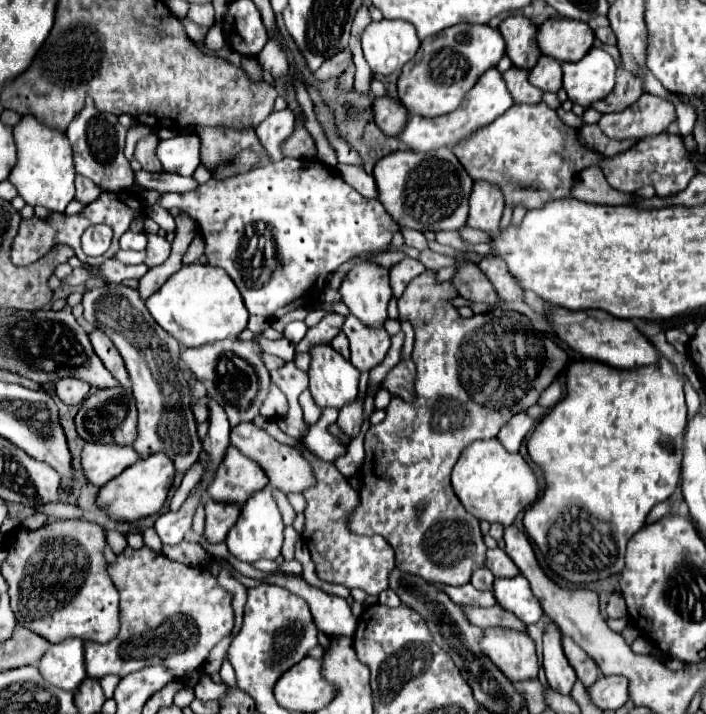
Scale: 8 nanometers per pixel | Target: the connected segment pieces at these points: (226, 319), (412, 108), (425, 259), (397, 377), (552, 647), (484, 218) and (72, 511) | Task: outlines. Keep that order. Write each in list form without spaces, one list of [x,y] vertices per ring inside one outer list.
[[[197,262],[177,270],[153,296],[147,298],[145,304],[155,322],[173,338],[177,338],[185,348],[225,338],[237,338],[239,332],[247,328],[249,318],[249,312],[241,302],[241,294],[229,274],[217,266]]]
[[[457,24],[441,30],[441,34],[429,36],[421,42],[415,58],[403,66],[403,72],[397,80],[397,92],[401,104],[407,106],[411,116],[437,118],[453,112],[477,78],[505,54],[505,42],[499,30],[491,26],[473,26]]]
[[[423,250],[421,252],[421,262],[429,270],[441,270],[445,266],[453,266],[455,264],[455,260],[451,256],[443,256],[443,254],[437,254],[433,250]]]
[[[401,360],[399,364],[395,364],[385,380],[379,384],[379,388],[389,390],[391,396],[397,396],[405,402],[413,402],[415,398],[415,364],[413,360]]]
[[[547,622],[543,626],[543,670],[553,690],[561,694],[571,692],[577,676],[571,670],[571,664],[565,660],[561,648],[561,632],[553,622]]]
[[[479,182],[473,186],[473,194],[469,198],[469,218],[467,226],[485,230],[485,232],[497,232],[499,220],[503,214],[503,194],[495,186],[489,186],[487,182]]]
[[[48,503],[40,504],[36,508],[37,513],[42,513],[55,519],[81,519],[79,508],[69,503]]]

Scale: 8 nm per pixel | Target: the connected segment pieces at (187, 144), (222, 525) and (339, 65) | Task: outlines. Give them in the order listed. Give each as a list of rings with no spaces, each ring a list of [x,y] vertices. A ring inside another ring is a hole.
[[[177,134],[169,140],[161,140],[157,146],[157,158],[161,160],[167,172],[181,176],[193,176],[199,166],[199,148],[201,140],[197,134]]]
[[[205,496],[205,538],[211,544],[223,542],[227,532],[235,526],[239,512],[239,506],[215,502],[209,496]]]
[[[345,48],[345,50],[341,50],[339,54],[335,54],[333,58],[329,58],[327,62],[323,62],[323,66],[315,72],[315,76],[317,76],[319,80],[339,76],[341,72],[347,70],[347,66],[351,64],[351,60],[353,60],[353,54],[351,54],[349,48]]]

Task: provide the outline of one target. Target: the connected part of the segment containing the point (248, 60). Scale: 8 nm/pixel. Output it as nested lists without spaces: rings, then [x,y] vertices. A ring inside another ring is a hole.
[[[243,56],[241,58],[241,70],[247,74],[247,78],[251,82],[261,82],[263,80],[263,70],[261,70],[257,58],[253,58],[253,56]]]

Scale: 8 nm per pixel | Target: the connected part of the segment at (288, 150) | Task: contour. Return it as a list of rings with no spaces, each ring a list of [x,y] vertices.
[[[297,116],[297,120],[295,120],[295,130],[293,130],[293,134],[281,144],[281,152],[283,152],[283,156],[289,156],[289,158],[303,158],[303,156],[317,158],[317,146],[315,146],[313,136],[311,136],[311,134],[307,132],[307,128],[305,128],[303,116]]]

